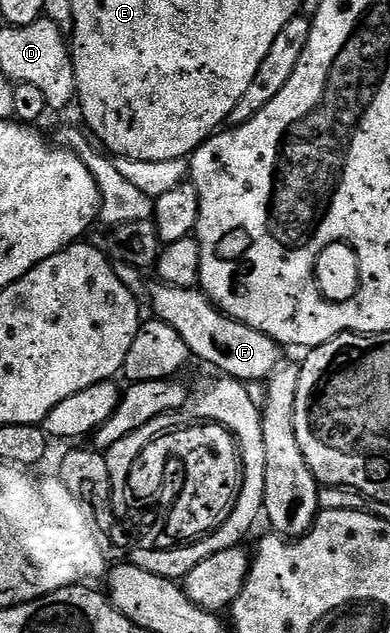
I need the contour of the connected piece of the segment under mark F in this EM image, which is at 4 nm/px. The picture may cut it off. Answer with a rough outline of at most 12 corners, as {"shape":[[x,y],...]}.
{"shape":[[155,283],[153,315],[195,361],[265,381],[280,363],[268,334],[233,320],[198,288]]}

